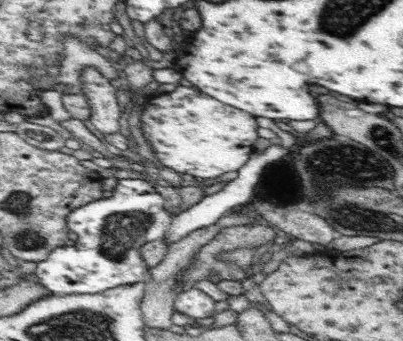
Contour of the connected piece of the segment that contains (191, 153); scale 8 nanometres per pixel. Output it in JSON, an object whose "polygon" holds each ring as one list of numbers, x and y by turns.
{"polygon":[[179,85,175,91,170,93,152,94,148,98,142,98,143,115,142,129,144,138,152,144,154,152,160,162,177,173,183,175,186,179,193,179,196,176,200,178,218,178,226,172,240,170,246,166,255,152,253,147,258,140,256,129,259,127,256,118,236,110,232,106,224,106,222,102,202,94,198,89]]}

